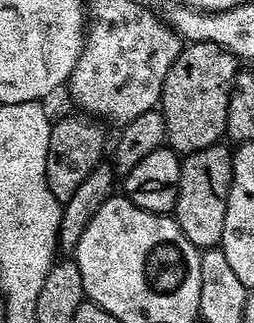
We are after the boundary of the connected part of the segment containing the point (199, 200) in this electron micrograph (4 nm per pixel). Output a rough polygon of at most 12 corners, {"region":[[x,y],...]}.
{"region":[[232,150],[182,158],[173,216],[202,251],[218,246]]}

